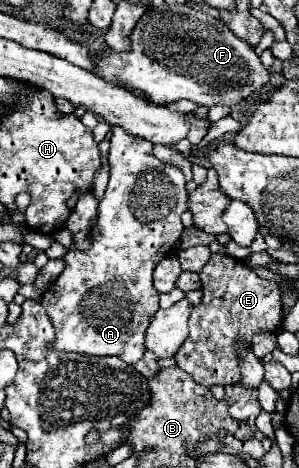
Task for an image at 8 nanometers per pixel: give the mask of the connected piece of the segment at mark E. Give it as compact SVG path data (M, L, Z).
M212 254L210 262L198 272L202 282L202 302L194 306L190 314L190 336L176 352L178 366L188 372L194 382L204 386L228 386L240 382L240 370L238 370L238 356L236 356L236 342L238 338L244 338L244 342L250 342L256 332L276 332L282 322L282 292L276 282L264 280L256 276L242 260L236 260L228 254Z

